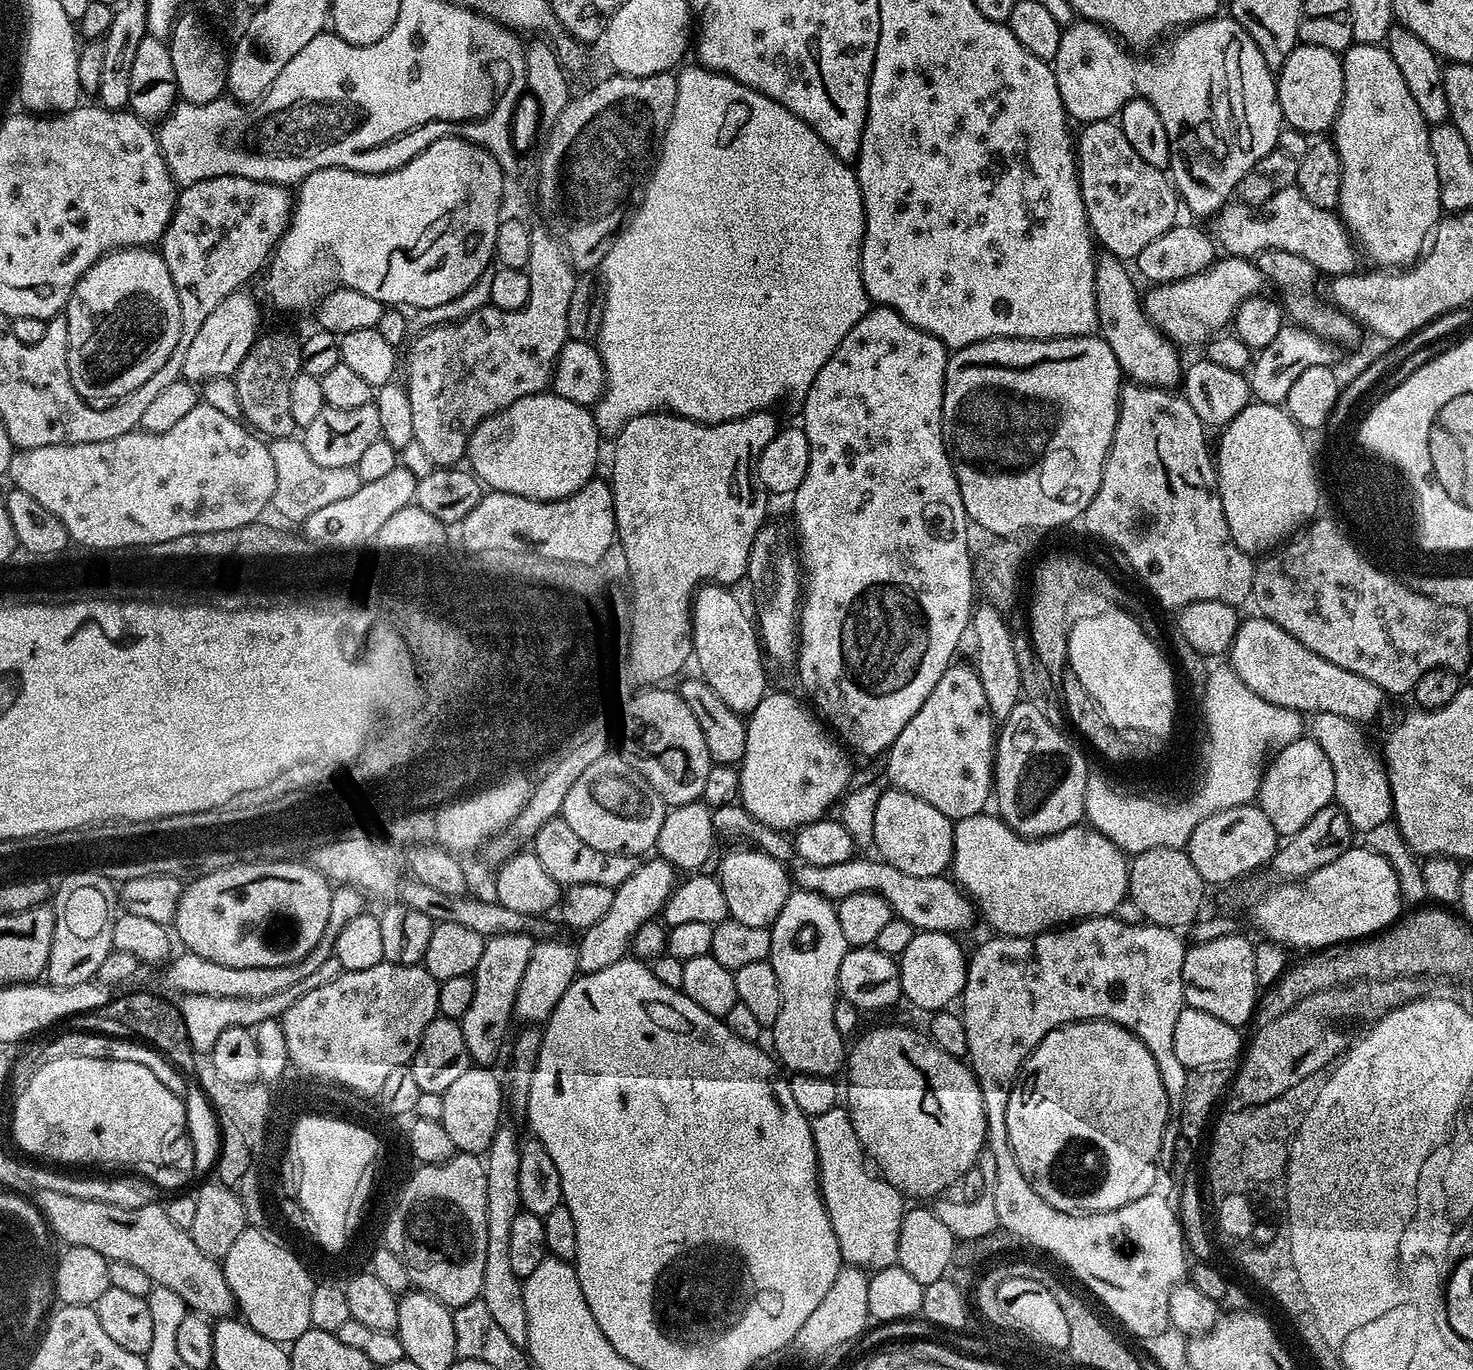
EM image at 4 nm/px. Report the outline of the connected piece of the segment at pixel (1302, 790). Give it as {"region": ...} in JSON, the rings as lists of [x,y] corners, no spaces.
{"region":[[[1313,738],[1290,742],[1279,749],[1271,760],[1260,778],[1258,806],[1264,811],[1266,818],[1270,818],[1270,826],[1274,826],[1276,833],[1287,838],[1298,834],[1298,830],[1302,830],[1302,826],[1306,826],[1306,822],[1310,822],[1310,818],[1318,814],[1318,810],[1333,803],[1334,770],[1331,769],[1330,760],[1322,746]]]}

